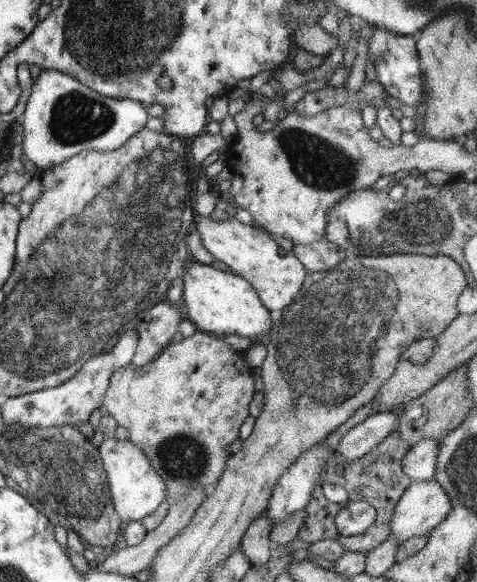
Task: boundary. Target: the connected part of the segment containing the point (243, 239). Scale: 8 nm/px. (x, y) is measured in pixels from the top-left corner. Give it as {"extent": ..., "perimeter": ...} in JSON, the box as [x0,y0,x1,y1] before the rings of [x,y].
{"extent":[197,216,308,312],"perimeter":[[[203,216],[197,223],[197,232],[203,246],[213,257],[229,266],[235,275],[248,280],[265,308],[271,312],[281,312],[300,292],[308,270],[292,251],[281,248],[263,228],[243,223],[235,217],[213,221],[210,216]]]}

